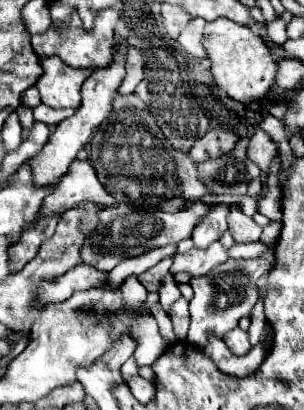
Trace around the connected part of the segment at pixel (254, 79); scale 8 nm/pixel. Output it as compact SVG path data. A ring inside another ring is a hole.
M215 19L205 25L203 47L211 61L211 73L215 77L215 83L231 99L241 103L251 103L263 97L271 89L277 73L277 63L271 57L265 41L249 27L237 25L235 21L229 21L229 19Z

